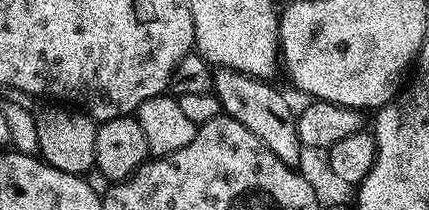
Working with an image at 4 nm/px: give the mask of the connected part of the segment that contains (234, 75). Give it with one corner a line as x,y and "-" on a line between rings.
218,68
212,74
212,88
220,99
223,111
229,118
240,120
240,124
244,124
244,128
248,128
248,132
252,132
252,136
256,136
261,140
267,148
274,153
286,166
294,168
299,164
302,158
304,147
300,136
298,135
298,119
296,117
295,107
290,107
290,102
277,90
274,86
269,86
269,81
253,78
250,74
241,74
238,70
228,70

